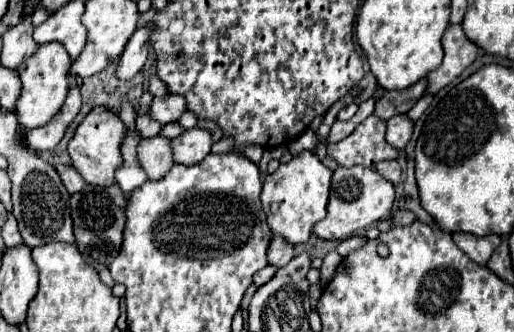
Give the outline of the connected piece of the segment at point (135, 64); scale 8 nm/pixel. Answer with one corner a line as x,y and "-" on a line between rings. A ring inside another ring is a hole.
151,27
137,29
137,31
131,35
131,41
129,41
127,47
123,49
123,53
121,53
119,61
117,61
117,69
115,69
115,75
117,75
121,81
131,81
131,79
141,71
141,67
145,65
145,61
147,61
147,51
149,51
149,47
151,47
149,35
151,35

